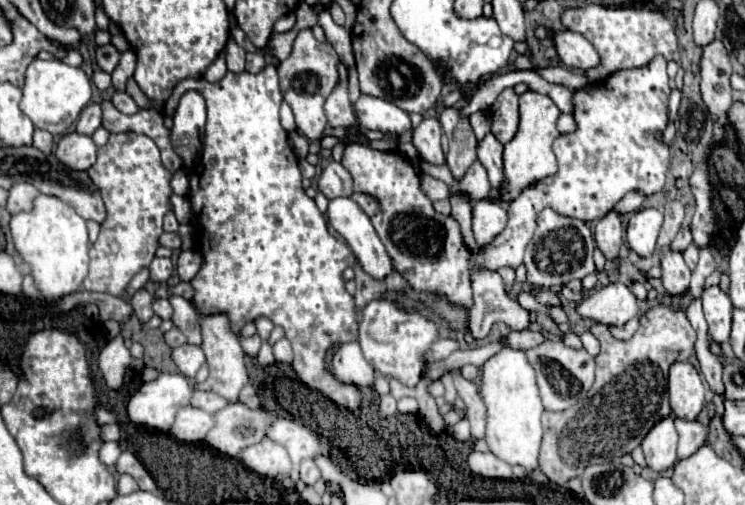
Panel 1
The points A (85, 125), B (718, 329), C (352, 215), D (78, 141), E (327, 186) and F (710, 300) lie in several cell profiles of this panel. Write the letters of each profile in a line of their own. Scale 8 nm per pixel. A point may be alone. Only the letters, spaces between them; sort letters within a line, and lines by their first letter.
A
B F
C
D
E

